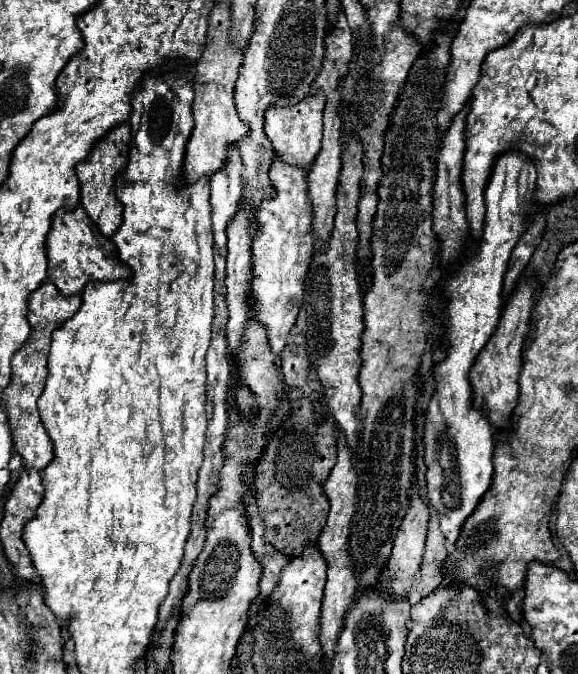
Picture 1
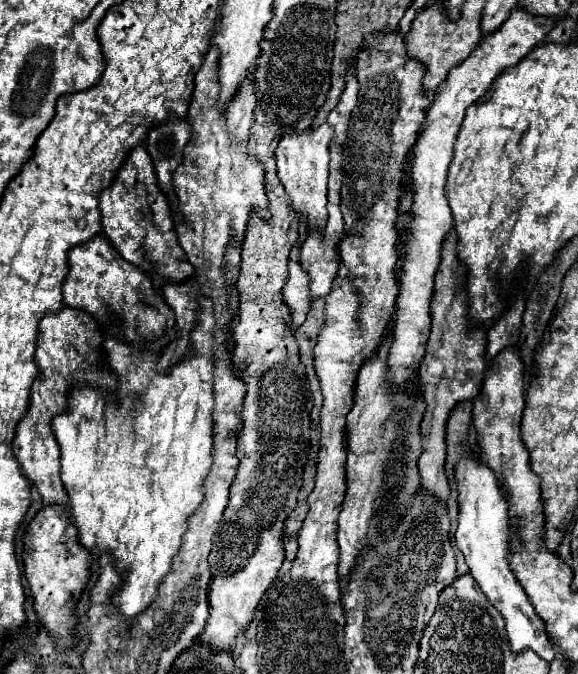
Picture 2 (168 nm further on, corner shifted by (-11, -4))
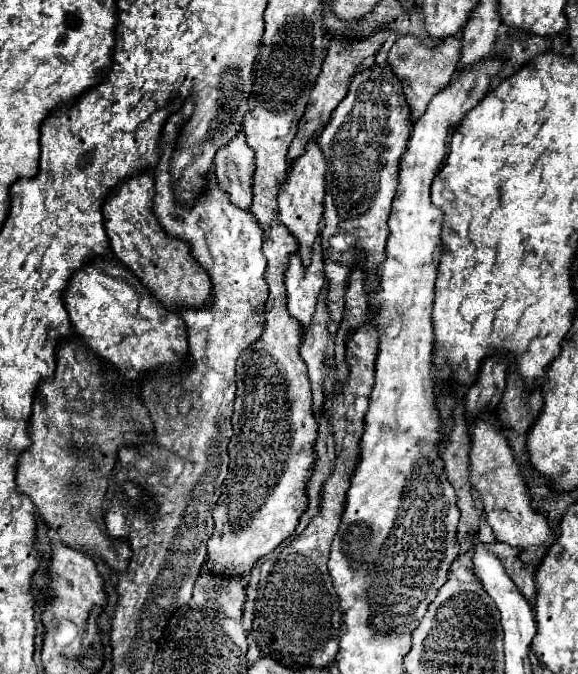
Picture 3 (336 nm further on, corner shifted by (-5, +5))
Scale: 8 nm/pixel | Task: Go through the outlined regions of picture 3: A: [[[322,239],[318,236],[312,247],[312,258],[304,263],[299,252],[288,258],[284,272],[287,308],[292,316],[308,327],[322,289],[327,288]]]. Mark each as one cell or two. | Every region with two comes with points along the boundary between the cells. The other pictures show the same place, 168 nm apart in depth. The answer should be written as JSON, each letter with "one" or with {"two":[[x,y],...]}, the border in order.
{"A":"one"}

